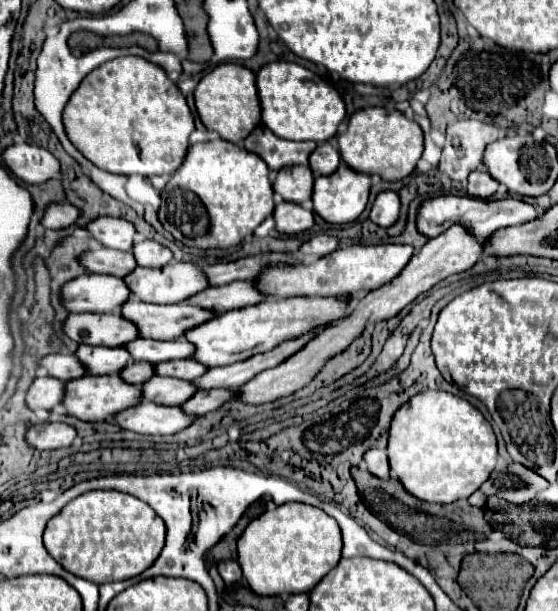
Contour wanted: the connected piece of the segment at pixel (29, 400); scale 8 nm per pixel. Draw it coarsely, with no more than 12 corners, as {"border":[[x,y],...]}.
{"border":[[37,375],[25,403],[49,411],[61,403],[63,381]]}

